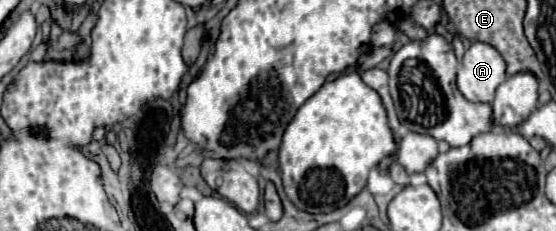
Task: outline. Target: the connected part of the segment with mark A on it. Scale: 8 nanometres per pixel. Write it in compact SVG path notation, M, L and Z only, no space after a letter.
M473 43L457 71L457 87L465 99L491 103L497 87L507 79L505 61L497 49L487 43Z

